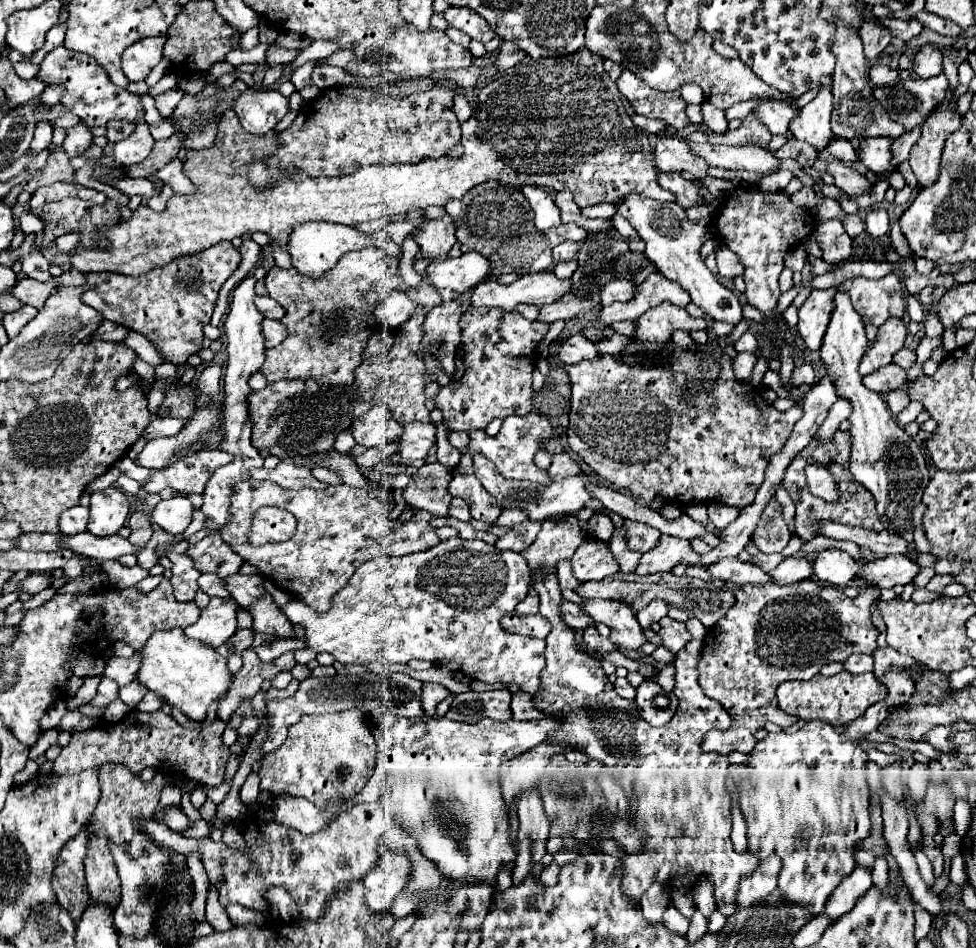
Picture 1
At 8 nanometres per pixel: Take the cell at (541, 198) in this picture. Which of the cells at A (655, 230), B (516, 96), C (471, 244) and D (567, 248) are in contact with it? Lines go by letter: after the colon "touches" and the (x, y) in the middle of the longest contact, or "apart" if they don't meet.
A: apart
B: touches (537, 187)
C: touches (534, 213)
D: apart

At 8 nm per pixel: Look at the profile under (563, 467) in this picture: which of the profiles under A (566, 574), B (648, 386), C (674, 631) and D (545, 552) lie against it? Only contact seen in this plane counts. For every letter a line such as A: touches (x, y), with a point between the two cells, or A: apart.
A: apart
B: touches (575, 457)
C: apart
D: apart

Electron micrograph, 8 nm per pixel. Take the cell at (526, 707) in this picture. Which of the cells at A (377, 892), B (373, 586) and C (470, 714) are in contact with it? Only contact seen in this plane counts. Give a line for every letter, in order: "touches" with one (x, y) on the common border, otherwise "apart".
A: apart
B: touches (525, 691)
C: touches (510, 706)

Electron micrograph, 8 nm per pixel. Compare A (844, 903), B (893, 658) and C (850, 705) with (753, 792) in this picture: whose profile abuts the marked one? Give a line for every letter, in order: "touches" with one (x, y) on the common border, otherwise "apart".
A: touches (836, 888)
B: touches (899, 667)
C: touches (874, 703)

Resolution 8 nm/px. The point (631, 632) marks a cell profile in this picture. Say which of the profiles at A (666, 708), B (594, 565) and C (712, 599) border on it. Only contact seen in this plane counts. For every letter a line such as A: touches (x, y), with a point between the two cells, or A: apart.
A: apart
B: apart
C: touches (614, 598)

